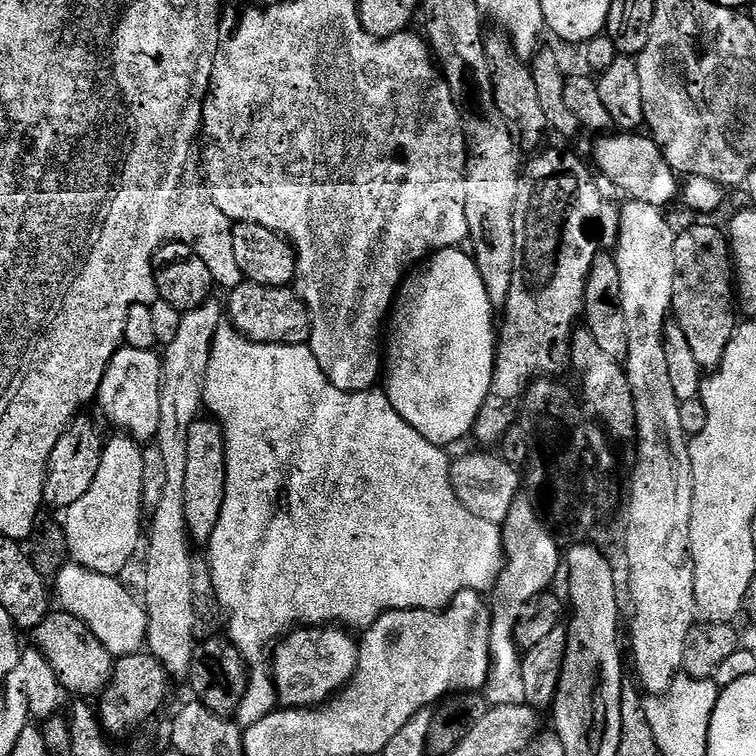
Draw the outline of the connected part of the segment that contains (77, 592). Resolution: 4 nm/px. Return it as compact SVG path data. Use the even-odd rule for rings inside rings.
M68 562L62 566L62 568L58 571L54 578L54 583L56 583L56 590L54 586L54 592L56 595L56 592L58 594L58 598L61 602L59 604L61 606L61 609L65 612L68 612L70 614L73 614L74 617L79 618L82 620L82 622L85 622L87 626L89 626L92 634L98 638L101 647L105 650L111 653L111 655L114 658L119 658L122 656L130 656L133 658L139 657L141 655L143 646L145 645L146 639L148 637L148 630L149 630L149 622L148 622L148 616L146 614L145 607L139 602L139 599L137 600L128 592L127 588L121 583L122 580L118 579L117 577L108 576L108 575L102 575L98 574L97 572L86 570L85 567L83 567L81 564L75 563L75 562Z

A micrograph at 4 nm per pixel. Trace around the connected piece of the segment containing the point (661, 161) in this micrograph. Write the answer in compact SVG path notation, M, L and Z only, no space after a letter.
M604 134L599 137L600 140L596 144L596 164L600 167L599 175L606 176L620 192L625 192L625 197L637 200L638 202L646 202L650 206L660 208L668 204L672 199L678 196L677 173L672 171L672 167L666 162L666 158L662 154L662 150L656 145L656 141L648 134Z

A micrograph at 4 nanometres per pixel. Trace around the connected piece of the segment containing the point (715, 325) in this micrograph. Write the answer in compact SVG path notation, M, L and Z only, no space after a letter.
M696 224L693 228L681 231L676 238L676 299L674 320L682 326L686 338L690 338L690 350L698 358L701 369L719 369L722 358L728 349L738 327L738 297L734 291L734 263L729 237L719 232L712 224Z

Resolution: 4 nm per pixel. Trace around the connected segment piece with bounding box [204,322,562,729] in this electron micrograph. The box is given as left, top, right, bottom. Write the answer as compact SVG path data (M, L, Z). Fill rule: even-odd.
M221 323L220 329L212 343L212 357L208 367L208 377L204 383L204 408L207 409L224 431L226 442L226 466L228 467L228 493L222 502L222 514L218 518L218 526L214 526L214 534L208 540L208 564L212 567L210 588L217 592L221 603L223 619L226 621L226 636L234 647L244 655L244 661L251 667L248 670L246 694L238 706L234 720L242 729L254 726L254 722L262 722L272 712L277 711L276 684L270 675L266 663L268 644L275 645L285 634L300 626L339 626L345 630L366 630L378 618L394 610L414 610L425 608L428 612L439 612L459 592L478 592L488 594L496 584L496 593L490 596L492 610L492 641L490 654L492 665L486 685L486 699L492 706L518 706L526 704L526 690L522 679L522 650L516 645L516 619L520 611L530 602L530 598L538 598L538 594L549 591L556 580L556 571L562 568L562 548L552 537L548 527L536 511L531 499L516 500L507 520L501 525L485 522L484 519L470 514L462 502L458 502L458 494L454 494L449 472L450 456L439 444L430 442L418 434L394 410L387 391L369 390L366 392L343 392L338 390L326 378L322 366L318 366L318 358L314 358L311 347L302 345L268 345L249 340L231 323Z

